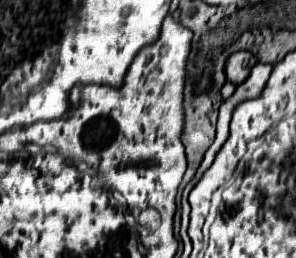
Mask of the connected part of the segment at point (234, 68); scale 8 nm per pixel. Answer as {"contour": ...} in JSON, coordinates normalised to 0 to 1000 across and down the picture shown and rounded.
{"contour":[[[794,202],[780,209],[780,225],[767,233],[760,256],[760,287],[767,310],[787,326],[814,326],[834,310],[834,287],[848,279],[848,264],[868,248],[868,225],[848,202]]]}

